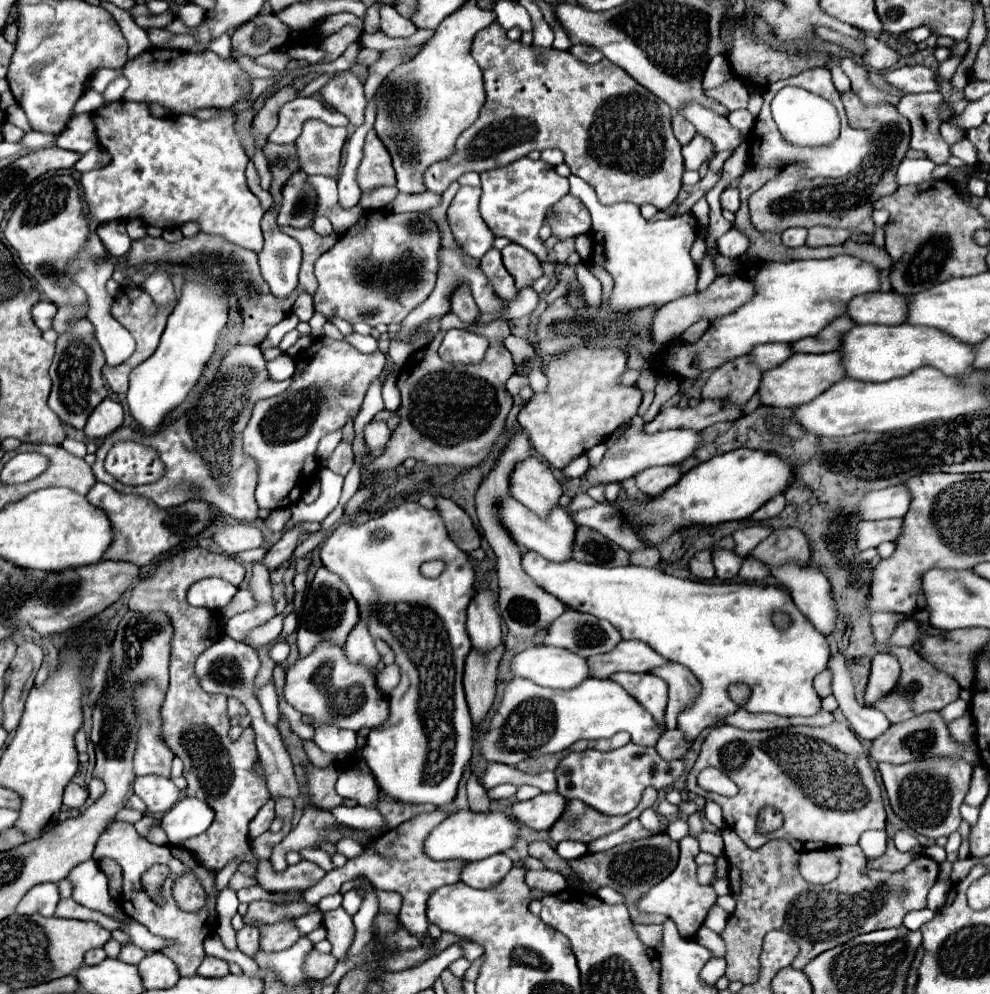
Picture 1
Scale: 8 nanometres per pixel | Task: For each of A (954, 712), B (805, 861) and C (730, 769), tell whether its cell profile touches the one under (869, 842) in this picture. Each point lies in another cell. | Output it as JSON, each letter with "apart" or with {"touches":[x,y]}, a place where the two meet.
{"A":"apart","B":"apart","C":{"touches":[868,829]}}

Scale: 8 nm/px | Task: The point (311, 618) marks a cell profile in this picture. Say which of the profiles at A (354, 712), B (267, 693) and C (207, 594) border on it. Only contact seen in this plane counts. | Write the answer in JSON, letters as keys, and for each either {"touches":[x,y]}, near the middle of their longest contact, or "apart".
{"A":{"touches":[322,642]},"B":"apart","C":"apart"}

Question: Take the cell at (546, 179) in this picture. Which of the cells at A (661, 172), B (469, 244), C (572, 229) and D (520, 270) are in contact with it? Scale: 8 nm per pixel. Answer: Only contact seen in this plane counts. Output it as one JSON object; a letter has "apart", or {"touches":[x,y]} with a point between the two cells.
{"A":{"touches":[504,165]},"B":{"touches":[481,214]},"C":{"touches":[554,204]},"D":{"touches":[528,250]}}

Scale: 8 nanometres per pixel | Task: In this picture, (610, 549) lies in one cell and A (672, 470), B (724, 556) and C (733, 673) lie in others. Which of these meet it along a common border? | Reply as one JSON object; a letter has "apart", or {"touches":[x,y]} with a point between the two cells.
{"A":"apart","B":"apart","C":{"touches":[599,565]}}

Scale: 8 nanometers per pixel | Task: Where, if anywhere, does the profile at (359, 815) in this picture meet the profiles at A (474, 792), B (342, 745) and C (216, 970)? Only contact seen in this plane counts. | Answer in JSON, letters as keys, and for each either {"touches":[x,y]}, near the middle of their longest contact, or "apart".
{"A":"apart","B":"apart","C":"apart"}

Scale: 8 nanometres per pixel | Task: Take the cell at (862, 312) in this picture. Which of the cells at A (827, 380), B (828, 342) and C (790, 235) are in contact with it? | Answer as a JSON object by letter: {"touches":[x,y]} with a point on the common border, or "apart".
{"A":"apart","B":{"touches":[850,318]},"C":"apart"}

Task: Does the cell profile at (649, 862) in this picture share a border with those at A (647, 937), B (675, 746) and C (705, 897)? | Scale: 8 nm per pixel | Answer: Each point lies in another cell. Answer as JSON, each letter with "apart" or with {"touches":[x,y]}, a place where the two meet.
{"A":{"touches":[648,924]},"B":"apart","C":{"touches":[645,912]}}

